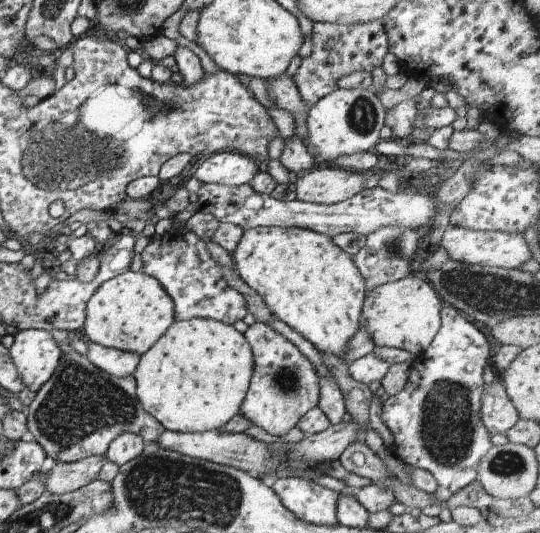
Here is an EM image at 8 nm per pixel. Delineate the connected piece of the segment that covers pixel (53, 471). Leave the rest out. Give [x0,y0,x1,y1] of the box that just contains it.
[46,456,106,495]

